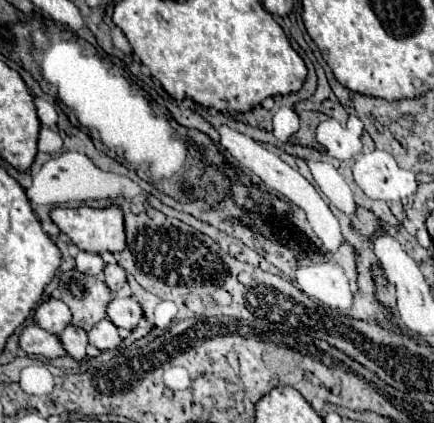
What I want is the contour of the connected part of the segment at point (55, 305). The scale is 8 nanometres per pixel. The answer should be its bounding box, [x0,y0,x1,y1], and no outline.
[35,299,71,335]

